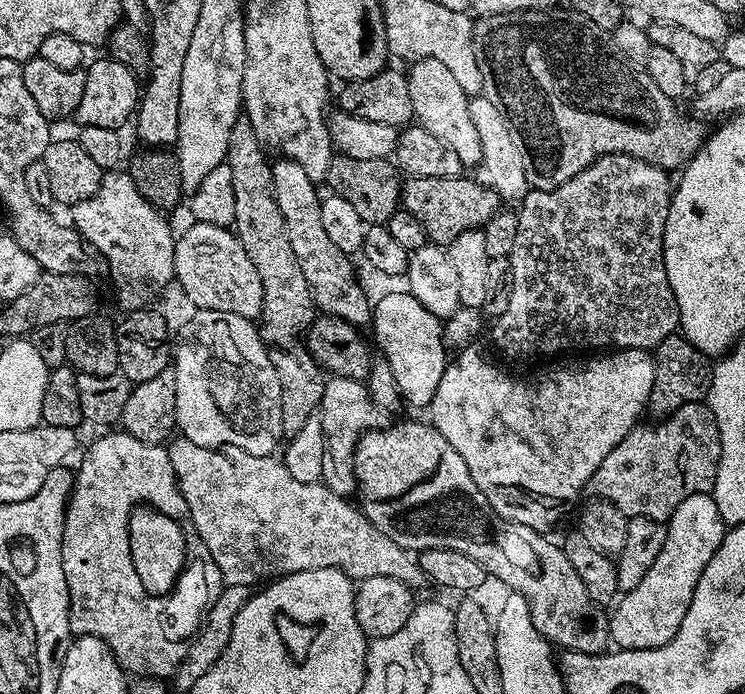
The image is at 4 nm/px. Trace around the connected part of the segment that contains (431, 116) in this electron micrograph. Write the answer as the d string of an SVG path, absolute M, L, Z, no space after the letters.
M438 58L417 60L409 68L412 69L407 69L406 75L410 86L412 114L419 127L430 130L430 134L446 142L446 146L454 146L454 151L458 153L458 158L462 158L464 165L479 165L482 158L482 141L470 119L468 93L462 90L462 86L458 86L454 74L450 74L450 69L438 62Z

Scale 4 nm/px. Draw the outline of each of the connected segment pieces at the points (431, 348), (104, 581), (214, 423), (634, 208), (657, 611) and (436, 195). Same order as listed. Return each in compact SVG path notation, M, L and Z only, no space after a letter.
M408 290L388 292L380 301L375 301L370 332L376 335L376 344L380 347L379 355L390 366L401 397L427 409L449 362L444 346L442 320L426 310L422 302Z
M123 430L94 441L88 453L81 458L80 469L75 469L74 487L64 514L62 574L66 574L68 591L68 626L76 636L97 636L107 642L108 649L116 655L125 673L132 675L133 672L136 678L165 678L175 673L187 654L186 641L200 627L208 605L218 598L222 581L218 565L214 558L210 558L210 550L206 550L196 527L188 522L183 525L188 557L184 560L184 570L176 580L176 587L166 596L151 596L142 586L132 561L126 508L124 512L124 504L136 506L141 502L147 502L168 516L187 517L186 498L182 498L180 493L180 483L176 481L167 447L164 444L147 444Z
M222 310L193 311L180 345L174 348L176 370L176 422L183 439L203 448L239 450L251 456L270 456L281 447L282 406L278 374L268 357L260 337L260 329L253 321Z
M610 154L598 158L586 170L574 174L570 182L562 182L554 190L529 191L528 197L518 204L518 235L514 237L514 250L508 255L512 267L512 289L510 306L495 317L492 340L508 356L556 356L559 352L572 352L575 348L596 348L592 350L619 350L622 348L642 348L655 350L667 336L673 335L680 327L680 315L676 299L672 297L670 282L666 278L664 261L664 231L666 214L672 201L673 181L668 181L669 173L650 162L642 162L626 154Z
M707 492L690 494L690 498L678 502L678 510L674 510L666 523L666 543L658 558L654 558L654 566L646 570L646 578L642 578L634 590L621 595L611 609L608 634L617 649L661 648L678 634L682 618L686 618L686 610L690 610L698 578L702 578L706 562L710 562L718 546L722 546L726 531L722 514L718 514L718 502Z
M461 174L454 178L418 178L409 176L402 184L403 211L414 214L422 228L426 230L429 241L447 246L471 228L480 228L501 207L502 201L487 183L475 184Z

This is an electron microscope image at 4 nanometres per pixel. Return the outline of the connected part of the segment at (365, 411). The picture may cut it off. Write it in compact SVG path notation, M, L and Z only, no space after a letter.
M341 376L325 379L322 402L318 409L324 439L322 483L334 494L348 498L357 491L356 443L368 432L389 427L388 412L389 409L385 405L374 402L374 398L368 393L365 381Z

